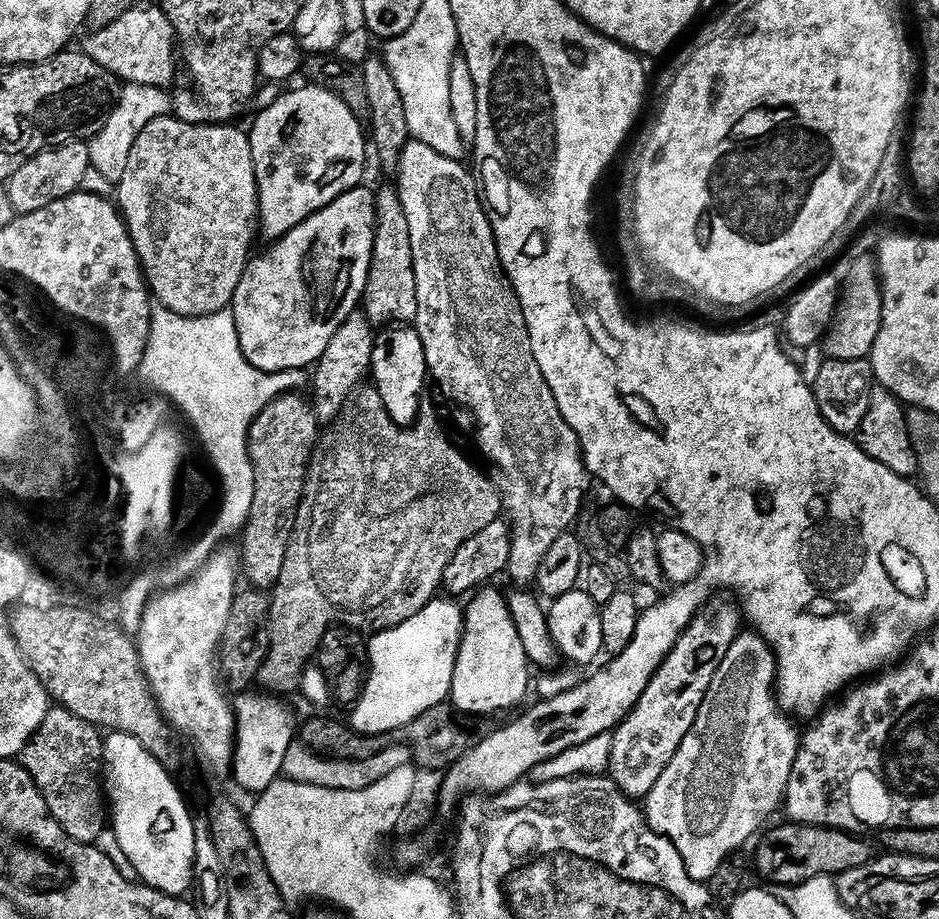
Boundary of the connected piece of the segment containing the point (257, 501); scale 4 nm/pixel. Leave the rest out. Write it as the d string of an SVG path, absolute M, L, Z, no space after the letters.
M289 394L286 396L279 396L274 402L270 402L270 406L266 406L266 410L262 410L262 414L258 414L258 418L252 423L252 429L248 435L248 453L252 459L254 466L254 494L250 497L252 504L248 508L248 521L244 524L244 545L241 546L238 560L242 565L242 576L249 580L251 587L256 590L271 590L276 587L278 578L282 574L282 562L286 562L286 550L288 549L288 538L292 535L292 521L296 519L296 511L300 505L300 499L304 493L304 483L308 477L308 461L312 459L312 452L316 449L318 443L318 421L316 419L316 409L311 399L305 398L300 394Z

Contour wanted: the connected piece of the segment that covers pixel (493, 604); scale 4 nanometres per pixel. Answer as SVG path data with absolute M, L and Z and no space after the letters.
M488 586L477 591L468 602L468 608L466 604L463 609L464 636L460 639L454 666L450 703L468 718L492 718L488 716L495 712L519 709L528 692L530 665L526 650L522 650L522 638L518 638L505 593L500 593L496 586Z

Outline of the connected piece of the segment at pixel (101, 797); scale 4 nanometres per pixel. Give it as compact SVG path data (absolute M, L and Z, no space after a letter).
M62 706L53 707L46 714L46 722L38 728L34 738L18 757L19 763L30 774L40 793L46 798L52 816L66 830L70 838L79 844L95 845L106 829L106 793L102 773L104 771L104 740L91 724L67 712Z

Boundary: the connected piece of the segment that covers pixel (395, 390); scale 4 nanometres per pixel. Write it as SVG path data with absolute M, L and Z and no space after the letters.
M388 326L377 335L372 359L370 380L373 380L374 391L380 395L390 418L402 428L410 428L420 414L420 403L425 399L424 387L430 384L430 373L426 362L426 350L422 350L422 338L412 326Z

